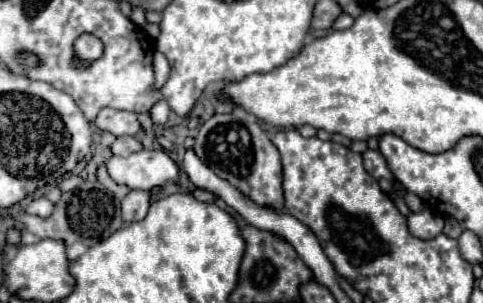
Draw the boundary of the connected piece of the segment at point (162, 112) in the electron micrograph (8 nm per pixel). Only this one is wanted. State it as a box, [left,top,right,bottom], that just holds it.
[151,99,171,125]

